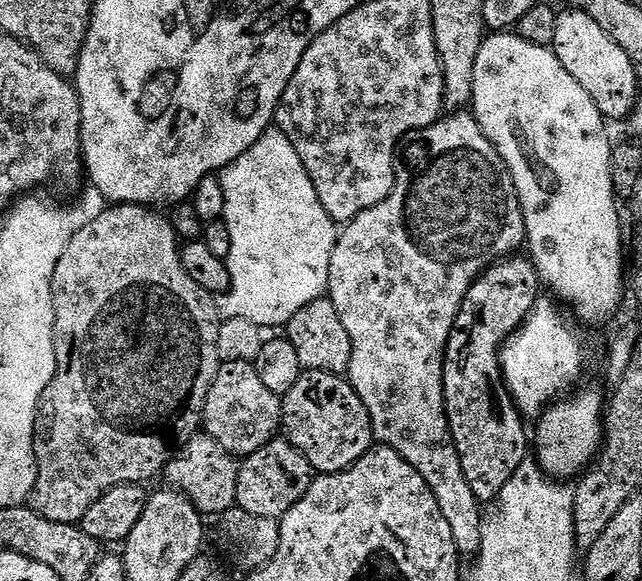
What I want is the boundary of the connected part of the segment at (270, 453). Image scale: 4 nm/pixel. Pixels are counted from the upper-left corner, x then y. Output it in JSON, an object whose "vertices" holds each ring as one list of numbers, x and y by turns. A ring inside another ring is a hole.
{"vertices":[[273,438,257,452,243,457,238,474,236,504,248,511,249,517,281,517,299,501,314,479,314,469,301,452,287,438]]}

